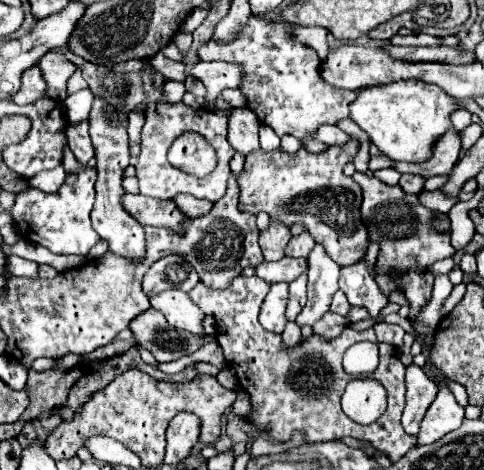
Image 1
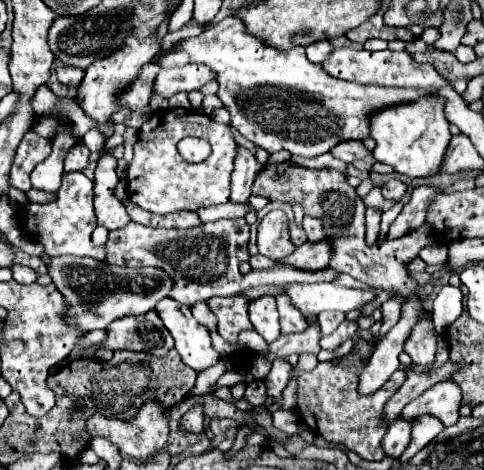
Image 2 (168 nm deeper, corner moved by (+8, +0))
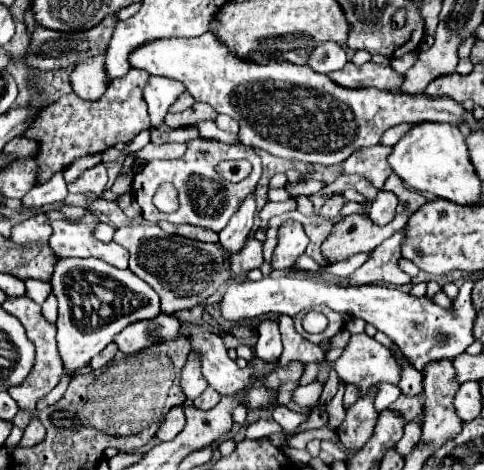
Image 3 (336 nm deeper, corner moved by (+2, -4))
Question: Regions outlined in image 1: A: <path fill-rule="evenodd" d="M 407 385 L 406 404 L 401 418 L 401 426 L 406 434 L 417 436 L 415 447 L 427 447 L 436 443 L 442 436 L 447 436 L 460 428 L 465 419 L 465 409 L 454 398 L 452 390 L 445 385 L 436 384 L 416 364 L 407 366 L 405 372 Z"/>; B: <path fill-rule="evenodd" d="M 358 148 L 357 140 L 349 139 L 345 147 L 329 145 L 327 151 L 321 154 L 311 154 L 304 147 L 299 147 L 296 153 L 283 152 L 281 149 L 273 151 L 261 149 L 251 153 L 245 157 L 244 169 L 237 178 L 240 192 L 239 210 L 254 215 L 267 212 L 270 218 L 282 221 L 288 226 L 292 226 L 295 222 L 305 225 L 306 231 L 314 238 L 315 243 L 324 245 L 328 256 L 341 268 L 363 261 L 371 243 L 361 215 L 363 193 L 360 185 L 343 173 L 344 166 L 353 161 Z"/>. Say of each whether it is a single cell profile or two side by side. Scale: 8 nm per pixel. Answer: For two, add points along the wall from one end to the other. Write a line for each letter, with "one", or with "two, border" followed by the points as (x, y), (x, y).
A: two, border (439, 385), (435, 397), (421, 420), (417, 435)
B: one

